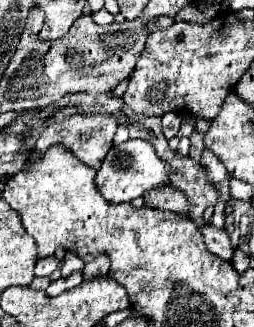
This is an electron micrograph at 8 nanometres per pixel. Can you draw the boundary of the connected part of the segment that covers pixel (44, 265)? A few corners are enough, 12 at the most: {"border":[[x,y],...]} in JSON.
{"border":[[54,256],[36,262],[36,276],[50,276],[58,268]]}

